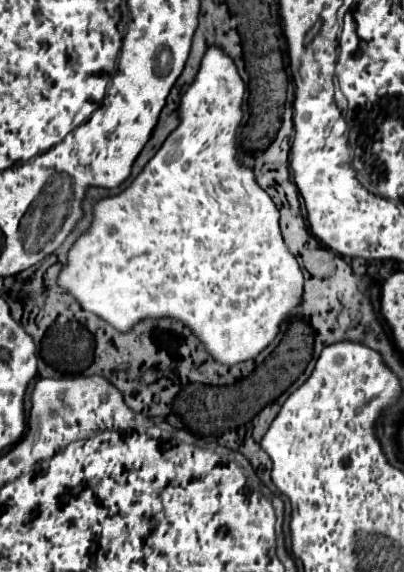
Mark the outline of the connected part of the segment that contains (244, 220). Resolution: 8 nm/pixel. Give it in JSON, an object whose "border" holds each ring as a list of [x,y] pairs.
{"border":[[[210,47],[202,59],[202,65],[200,65],[200,71],[198,71],[194,83],[190,85],[190,89],[182,97],[180,125],[168,135],[168,139],[164,141],[160,151],[150,159],[150,163],[132,181],[132,185],[128,189],[124,189],[120,195],[106,197],[94,205],[94,223],[88,229],[88,233],[84,233],[73,244],[70,253],[68,253],[68,265],[62,269],[62,273],[58,277],[58,285],[62,289],[66,289],[68,293],[72,293],[80,301],[82,309],[96,313],[108,325],[112,325],[124,333],[130,331],[132,325],[136,321],[142,321],[144,317],[170,315],[174,319],[180,319],[184,325],[190,325],[190,329],[200,339],[200,343],[222,365],[236,365],[236,363],[254,359],[264,347],[268,347],[274,341],[274,337],[280,329],[280,323],[290,317],[292,309],[296,309],[298,299],[302,297],[302,271],[300,271],[294,255],[288,251],[288,247],[282,239],[282,233],[278,227],[278,209],[276,209],[274,201],[268,197],[268,193],[256,183],[254,173],[236,161],[236,155],[238,155],[236,133],[238,133],[238,125],[242,119],[244,91],[246,91],[246,87],[238,75],[234,61],[228,55],[224,55],[222,49]]]}

